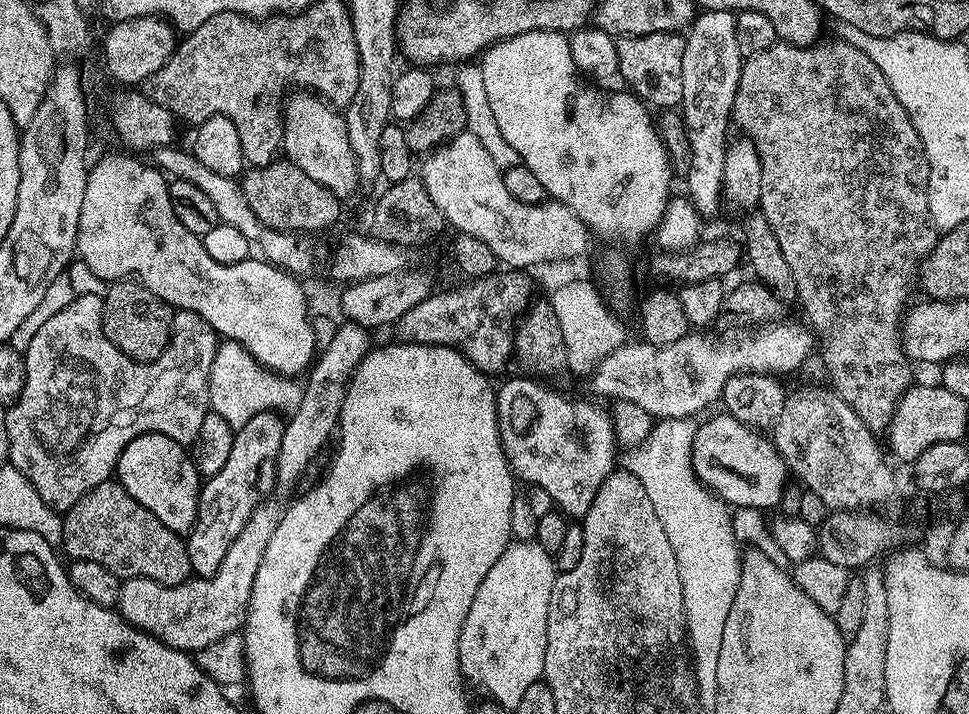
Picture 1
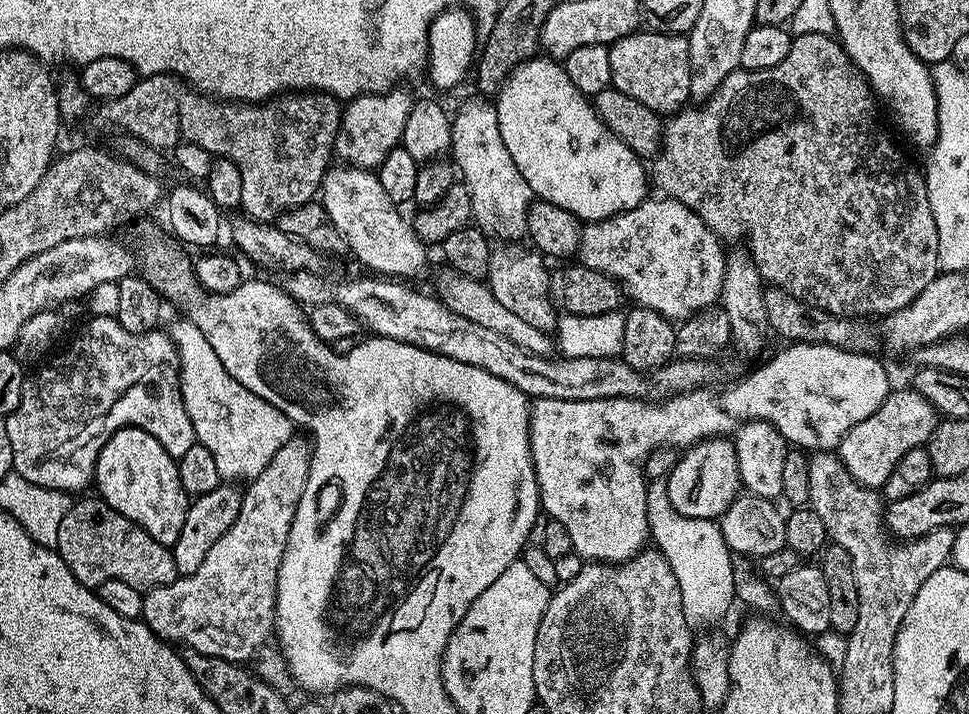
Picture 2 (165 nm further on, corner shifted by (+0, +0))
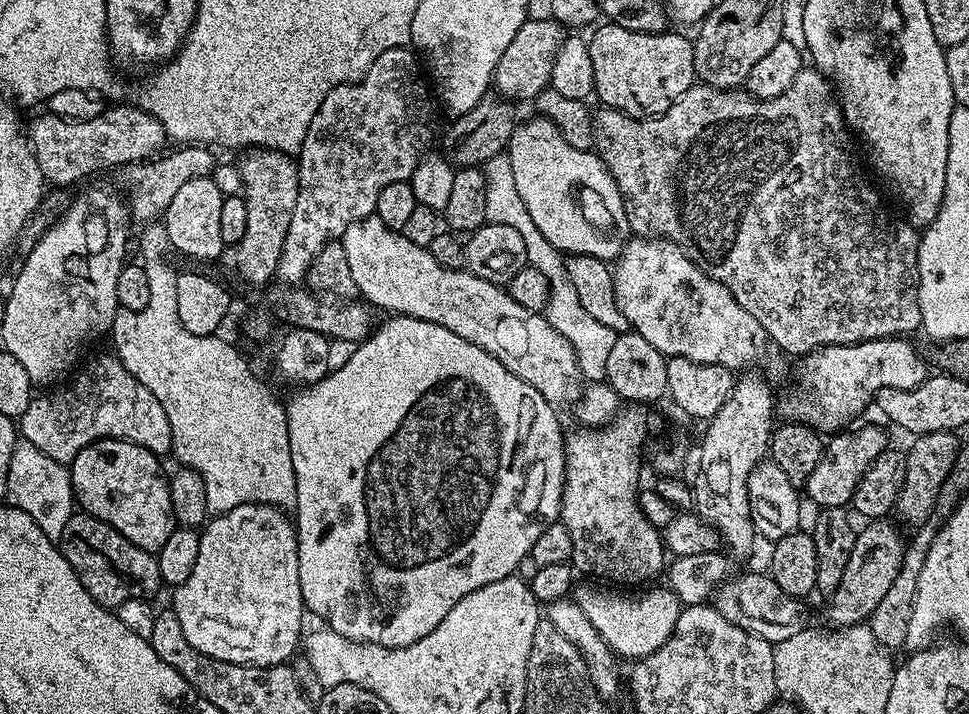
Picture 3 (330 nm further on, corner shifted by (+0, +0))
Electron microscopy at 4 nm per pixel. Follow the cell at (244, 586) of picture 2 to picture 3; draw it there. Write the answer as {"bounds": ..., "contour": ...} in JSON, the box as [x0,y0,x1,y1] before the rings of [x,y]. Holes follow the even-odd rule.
{"bounds":[170,504,306,668],"contour":[[[243,504],[229,512],[213,515],[203,525],[198,562],[186,582],[175,585],[170,610],[186,634],[186,642],[202,654],[231,664],[274,668],[297,655],[302,644],[306,609],[298,582],[298,538],[293,517],[273,504]]]}

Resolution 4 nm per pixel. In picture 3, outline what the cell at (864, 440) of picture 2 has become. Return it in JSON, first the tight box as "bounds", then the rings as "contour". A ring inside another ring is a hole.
{"bounds":[806,424,886,509],"contour":[[[872,424],[866,425],[865,428],[855,428],[841,430],[825,443],[822,458],[818,466],[814,466],[814,474],[810,474],[806,491],[809,498],[817,504],[817,509],[842,508],[851,505],[854,490],[862,476],[866,474],[870,462],[874,462],[874,458],[878,458],[878,454],[884,452],[886,441],[882,429],[875,428]]]}

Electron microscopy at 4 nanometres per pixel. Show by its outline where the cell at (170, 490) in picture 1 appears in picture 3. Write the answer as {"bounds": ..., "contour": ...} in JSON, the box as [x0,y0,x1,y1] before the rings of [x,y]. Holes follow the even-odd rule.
{"bounds":[70,440,174,554],"contour":[[[99,440],[70,461],[72,495],[89,516],[106,522],[122,538],[153,554],[166,546],[174,527],[168,476],[160,469],[161,457],[129,440]]]}

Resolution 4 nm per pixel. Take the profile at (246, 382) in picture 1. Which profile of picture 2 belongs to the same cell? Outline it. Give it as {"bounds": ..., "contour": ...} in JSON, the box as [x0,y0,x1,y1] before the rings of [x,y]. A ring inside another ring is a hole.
{"bounds":[170,318,294,482],"contour":[[[179,318],[170,327],[170,335],[180,359],[180,393],[194,426],[196,443],[206,446],[214,454],[221,481],[251,482],[282,450],[282,446],[294,435],[292,420],[286,418],[277,407],[265,399],[258,398],[242,382],[226,374],[226,366],[214,354],[210,342],[202,335],[202,330],[187,318]]]}

